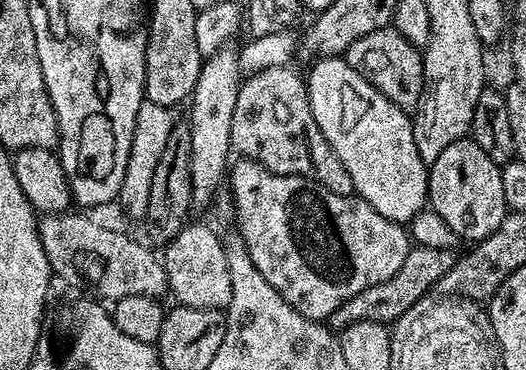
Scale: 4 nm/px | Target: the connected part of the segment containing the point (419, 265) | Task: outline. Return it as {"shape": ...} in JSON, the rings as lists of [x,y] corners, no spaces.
{"shape":[[[420,245],[408,248],[405,263],[401,263],[401,267],[397,267],[397,272],[389,275],[389,279],[385,279],[385,283],[373,283],[373,287],[365,287],[365,291],[353,295],[353,299],[349,299],[345,303],[341,303],[341,307],[337,307],[337,311],[329,318],[330,328],[342,331],[358,321],[372,321],[390,326],[401,315],[405,315],[405,311],[409,311],[409,307],[413,307],[413,303],[417,303],[434,290],[441,275],[445,275],[445,271],[449,271],[449,267],[453,267],[455,259],[456,254],[450,249],[421,247]]]}

